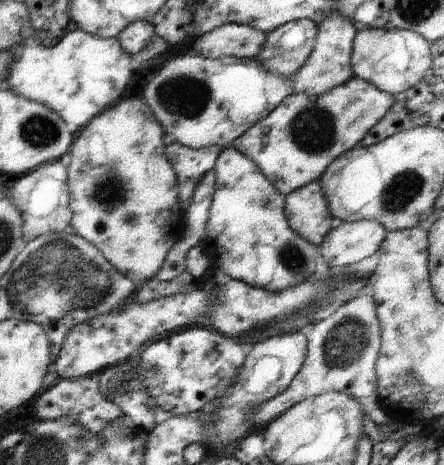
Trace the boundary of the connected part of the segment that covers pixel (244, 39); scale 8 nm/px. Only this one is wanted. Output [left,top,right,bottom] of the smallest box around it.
[192,23,266,59]

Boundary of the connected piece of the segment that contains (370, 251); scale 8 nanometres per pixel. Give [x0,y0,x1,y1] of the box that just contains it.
[318,219,387,267]

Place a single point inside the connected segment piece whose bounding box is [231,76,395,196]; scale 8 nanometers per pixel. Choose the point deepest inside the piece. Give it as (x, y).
(293, 146)

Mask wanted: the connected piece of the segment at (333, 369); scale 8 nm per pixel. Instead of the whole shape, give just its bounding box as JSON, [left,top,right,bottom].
[249,296,404,430]

